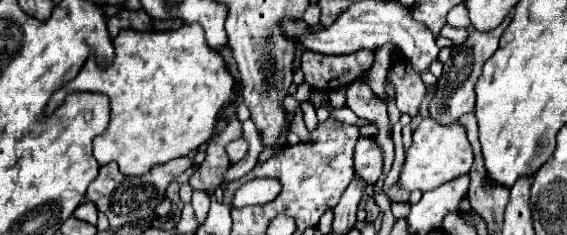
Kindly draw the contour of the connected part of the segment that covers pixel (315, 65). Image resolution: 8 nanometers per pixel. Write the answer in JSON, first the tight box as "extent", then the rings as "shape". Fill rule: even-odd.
{"extent":[302,49,374,91],"shape":[[[360,49],[352,55],[324,55],[306,51],[302,55],[304,79],[312,89],[332,91],[344,83],[352,83],[360,71],[370,69],[374,63],[374,51]]]}

